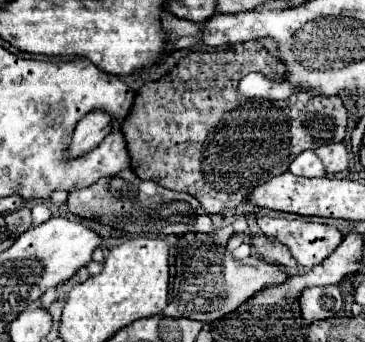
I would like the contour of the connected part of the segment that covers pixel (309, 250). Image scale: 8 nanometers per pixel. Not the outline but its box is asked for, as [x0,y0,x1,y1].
[258,216,342,268]

